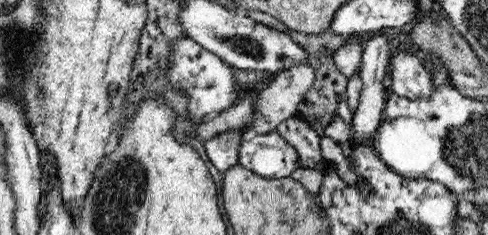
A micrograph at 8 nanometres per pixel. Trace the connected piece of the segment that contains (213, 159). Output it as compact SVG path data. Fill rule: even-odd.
M230 130L214 135L213 138L206 140L203 143L203 146L207 153L206 160L209 166L224 172L233 168L235 165L238 165L240 141L246 137L248 138L254 131L255 130L250 132L239 132L238 130Z

